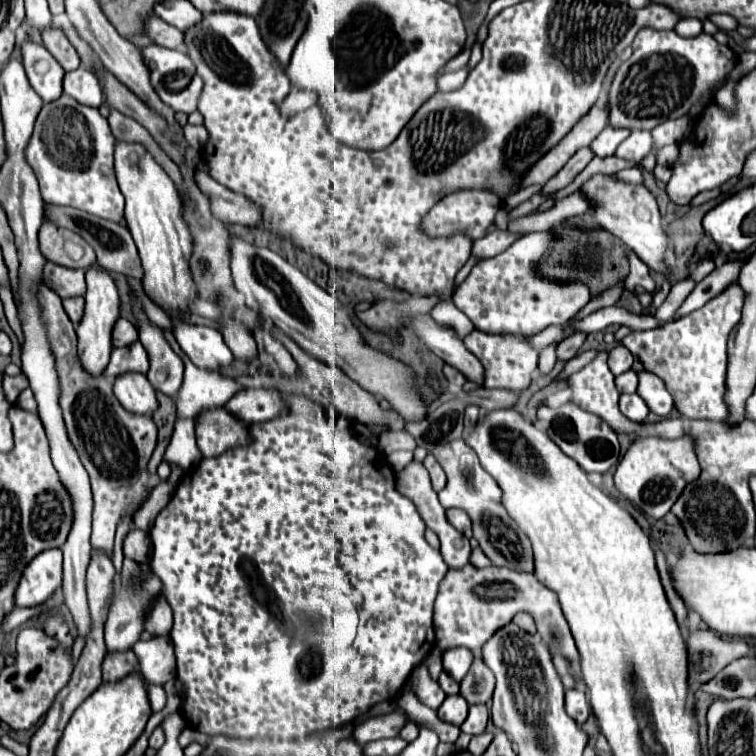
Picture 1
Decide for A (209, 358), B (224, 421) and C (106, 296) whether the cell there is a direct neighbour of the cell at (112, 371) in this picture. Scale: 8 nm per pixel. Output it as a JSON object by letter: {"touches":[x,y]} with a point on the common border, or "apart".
{"A":"apart","B":"apart","C":{"touches":[108,362]}}

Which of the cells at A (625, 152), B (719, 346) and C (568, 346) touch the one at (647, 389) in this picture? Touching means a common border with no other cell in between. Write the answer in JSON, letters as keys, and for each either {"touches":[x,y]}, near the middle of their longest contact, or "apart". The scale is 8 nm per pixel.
{"A":"apart","B":{"touches":[664,385]},"C":"apart"}

